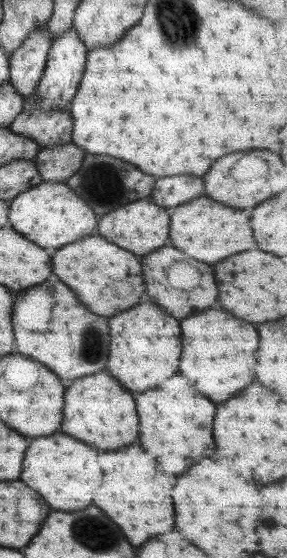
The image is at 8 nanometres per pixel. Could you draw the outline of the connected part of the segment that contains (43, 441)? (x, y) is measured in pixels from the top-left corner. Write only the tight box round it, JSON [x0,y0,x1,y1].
[20,434,102,512]

